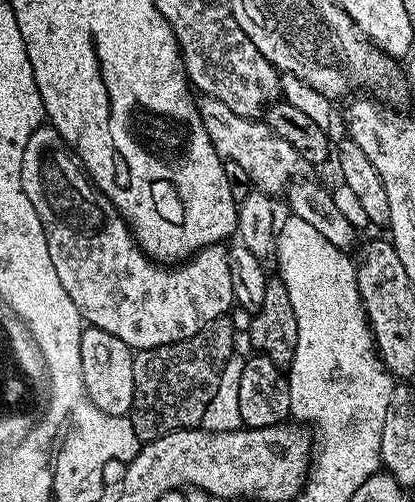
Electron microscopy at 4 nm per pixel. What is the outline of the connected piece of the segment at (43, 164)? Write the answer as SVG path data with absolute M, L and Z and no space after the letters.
M41 126L34 130L34 134L30 134L26 150L22 150L20 177L22 190L26 198L30 198L30 206L34 206L42 222L42 230L50 246L50 262L54 262L54 270L66 294L70 294L70 302L78 306L80 319L91 327L106 330L114 334L114 338L122 338L128 348L145 352L194 338L194 334L210 326L210 322L233 311L229 249L223 243L211 244L195 256L189 256L179 266L165 266L151 260L137 246L128 223L96 188L76 153L60 137L56 128Z

